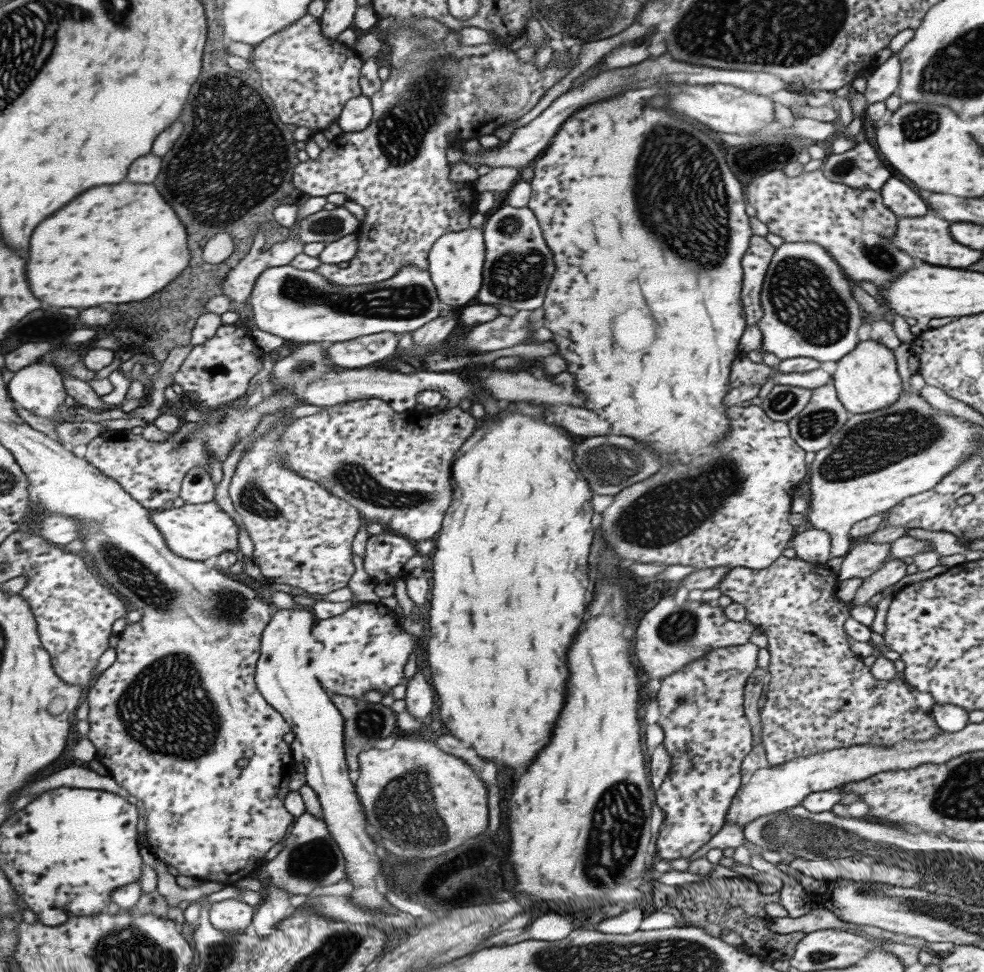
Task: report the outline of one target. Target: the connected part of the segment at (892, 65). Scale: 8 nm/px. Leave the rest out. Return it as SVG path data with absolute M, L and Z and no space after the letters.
M895 54L891 55L883 64L877 66L871 74L866 76L866 87L863 92L865 104L883 102L894 94L899 85L900 65Z

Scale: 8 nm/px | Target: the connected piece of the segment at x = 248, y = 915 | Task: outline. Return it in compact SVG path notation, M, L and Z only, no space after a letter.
M235 898L211 903L208 910L209 924L231 933L249 929L252 916L253 908Z

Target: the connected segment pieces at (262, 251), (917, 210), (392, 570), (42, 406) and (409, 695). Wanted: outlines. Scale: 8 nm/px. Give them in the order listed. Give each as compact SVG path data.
M293 235L269 247L263 247L263 242L255 240L251 250L248 250L238 264L227 272L224 281L221 282L221 295L227 296L237 306L243 304L263 270L289 265L290 260L302 252L303 245L303 242Z
M893 176L887 178L879 188L883 206L887 207L899 218L917 218L925 215L929 208L909 186L899 182Z
M383 530L377 536L368 536L366 543L365 554L363 554L362 565L364 571L367 573L373 583L389 582L393 583L395 580L406 576L407 572L404 568L405 562L417 552L415 544L407 541L402 536Z
M41 361L16 370L6 389L12 403L43 418L54 416L66 396L60 371Z
M416 669L413 678L406 683L404 695L405 712L419 721L430 715L429 712L433 708L431 691L430 684L427 684L427 680Z

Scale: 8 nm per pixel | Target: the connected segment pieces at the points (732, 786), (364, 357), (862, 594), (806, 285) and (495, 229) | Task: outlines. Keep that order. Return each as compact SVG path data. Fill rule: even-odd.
M749 642L715 648L703 658L685 664L681 670L671 672L660 681L655 694L659 712L656 723L663 730L661 744L671 756L671 768L655 790L655 804L663 812L655 848L659 858L665 861L687 858L694 853L703 854L707 841L723 826L731 799L741 786L739 766L752 748L751 728L743 713L743 685L757 666L757 650L759 647Z
M379 332L327 344L325 356L340 370L375 366L393 357L398 342L397 334Z
M889 558L875 572L863 579L863 583L854 593L851 604L865 604L871 596L886 586L892 586L906 574L906 564L902 560Z
M785 242L774 248L761 286L759 303L763 312L756 326L762 335L762 349L778 359L805 357L817 362L837 362L860 342L857 330L863 312L851 296L851 282L835 260L815 242Z
M503 205L486 214L482 225L484 261L482 284L475 302L509 306L516 311L533 311L542 301L554 272L553 256L543 240L541 228L529 208Z

